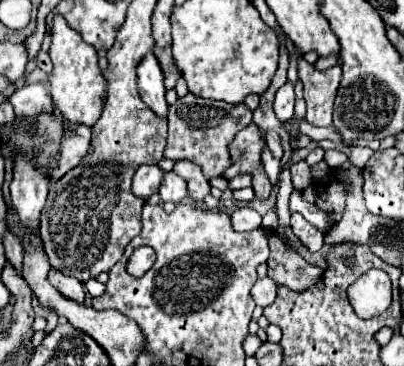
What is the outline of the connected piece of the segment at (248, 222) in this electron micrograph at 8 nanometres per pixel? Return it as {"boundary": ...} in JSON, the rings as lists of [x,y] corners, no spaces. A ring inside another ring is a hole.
{"boundary":[[[250,207],[236,209],[236,211],[232,211],[230,217],[232,217],[232,227],[234,227],[236,231],[240,231],[240,233],[244,233],[244,231],[254,231],[254,229],[258,229],[260,223],[262,223],[262,217],[260,217],[254,209],[250,209]]]}

